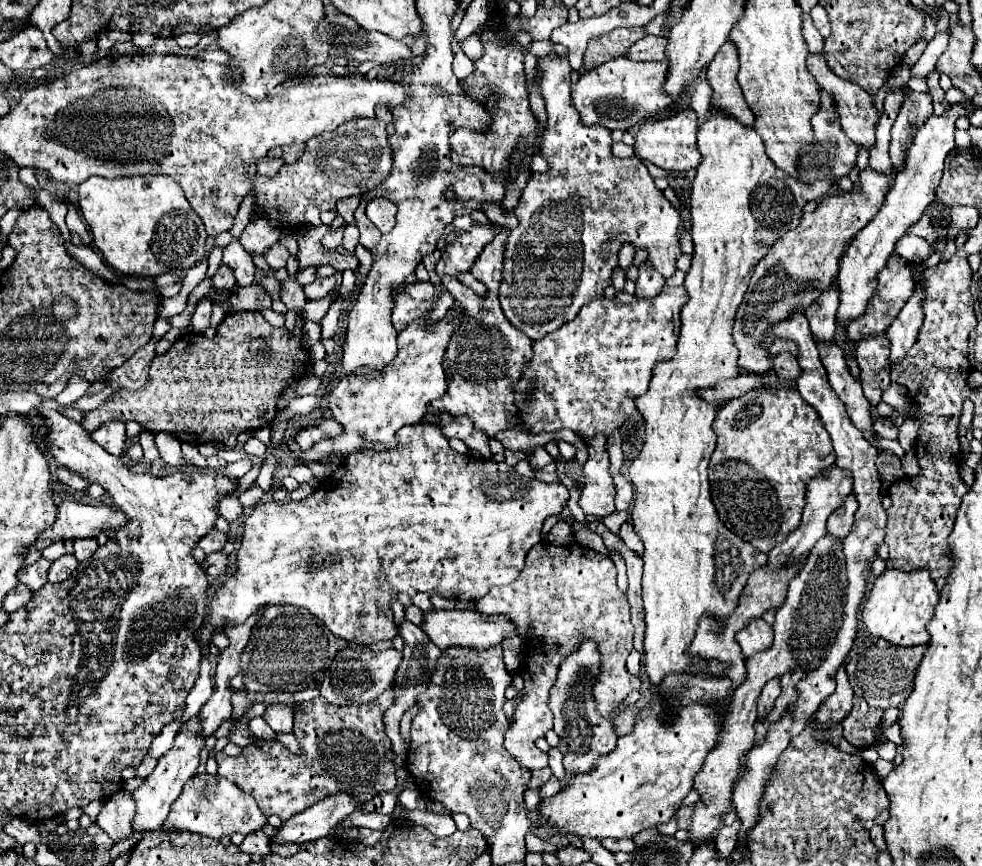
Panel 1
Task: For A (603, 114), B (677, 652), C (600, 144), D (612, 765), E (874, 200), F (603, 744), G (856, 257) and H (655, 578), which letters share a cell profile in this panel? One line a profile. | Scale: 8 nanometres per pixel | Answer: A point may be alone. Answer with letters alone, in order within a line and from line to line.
A
B H
C
D
E
F
G

